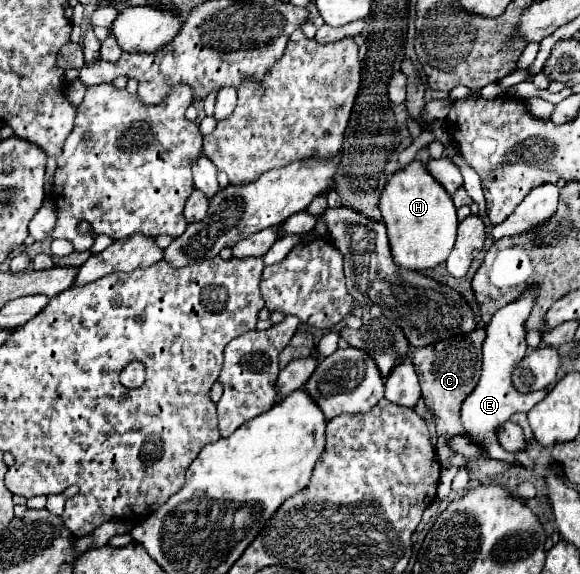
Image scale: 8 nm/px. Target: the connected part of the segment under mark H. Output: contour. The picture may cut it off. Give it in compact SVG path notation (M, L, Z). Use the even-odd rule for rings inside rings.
M412 161L408 167L388 177L380 197L380 211L388 229L392 257L398 267L426 271L446 261L456 239L456 207L448 191L428 175L420 161Z

